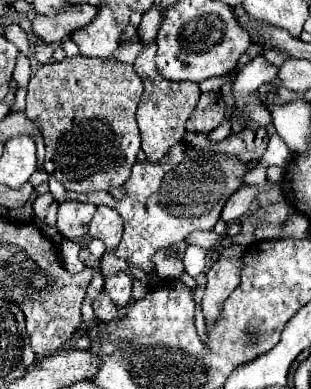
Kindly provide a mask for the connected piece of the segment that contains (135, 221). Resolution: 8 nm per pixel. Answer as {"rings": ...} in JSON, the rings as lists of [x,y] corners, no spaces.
{"rings":[[[176,143],[160,161],[152,163],[152,161],[142,161],[142,163],[134,163],[132,173],[128,177],[128,183],[122,185],[126,189],[126,197],[124,199],[114,199],[108,193],[88,193],[79,194],[74,191],[66,190],[67,200],[78,200],[82,203],[92,203],[92,205],[106,205],[112,207],[114,211],[118,211],[118,215],[124,219],[124,235],[122,241],[116,249],[116,255],[120,259],[132,259],[144,273],[152,273],[154,271],[154,253],[160,249],[168,249],[176,243],[180,243],[182,239],[186,239],[194,229],[204,229],[210,231],[214,229],[214,225],[220,219],[220,213],[226,205],[226,201],[230,199],[232,193],[236,193],[244,181],[242,177],[248,173],[248,165],[238,161],[238,157],[228,157],[228,155],[216,155],[216,153],[208,153],[204,149],[196,149],[190,147],[186,143]]]}

